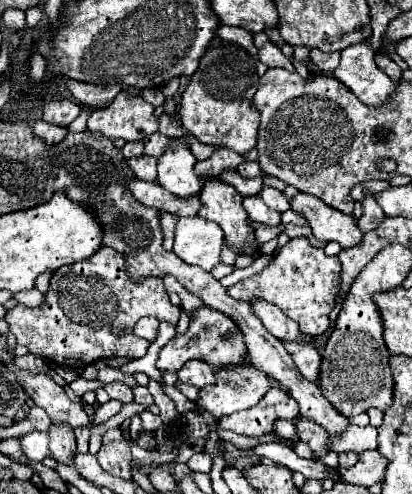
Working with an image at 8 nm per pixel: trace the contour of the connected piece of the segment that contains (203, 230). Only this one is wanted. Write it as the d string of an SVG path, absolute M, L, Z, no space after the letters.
M180 218L174 232L174 252L186 262L210 272L220 264L220 250L224 244L222 228L218 224L194 218Z

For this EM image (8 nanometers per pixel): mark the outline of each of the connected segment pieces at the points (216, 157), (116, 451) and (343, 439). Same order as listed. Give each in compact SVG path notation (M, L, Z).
M216 148L216 152L208 160L196 164L196 174L198 178L218 176L222 170L237 170L240 162L244 162L244 158L240 154L234 154L230 148Z
M110 428L102 438L102 448L96 454L100 466L120 478L130 478L132 472L132 454L130 444L122 438L118 428Z
M348 424L348 428L338 436L328 434L328 448L334 452L364 452L364 450L374 450L376 444L376 428L372 426L352 426Z

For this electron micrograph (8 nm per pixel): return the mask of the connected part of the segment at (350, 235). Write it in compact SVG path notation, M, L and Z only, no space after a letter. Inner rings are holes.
M300 192L290 204L294 212L308 220L314 236L322 242L338 242L342 248L354 248L364 238L354 216L334 212L332 208L326 208L326 204L314 200L314 196L302 196Z

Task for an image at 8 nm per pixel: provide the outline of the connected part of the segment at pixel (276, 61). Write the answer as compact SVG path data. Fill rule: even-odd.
M262 32L254 34L254 46L258 48L260 62L264 62L266 66L270 66L270 68L284 68L284 70L290 70L290 72L294 70L292 62L286 56L282 56L282 50L276 44L272 44Z

